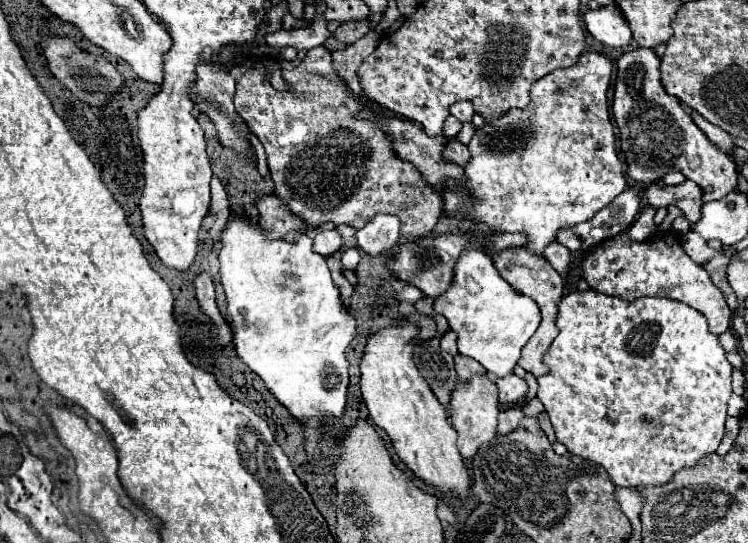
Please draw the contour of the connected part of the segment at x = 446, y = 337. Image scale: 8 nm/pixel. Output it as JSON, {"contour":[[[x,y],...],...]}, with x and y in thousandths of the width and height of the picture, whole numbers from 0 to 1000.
{"contour":[[[596,610],[596,613],[591,617],[591,628],[588,628],[588,635],[591,635],[591,643],[594,643],[594,646],[599,646],[602,654],[610,654],[610,650],[612,650],[610,628],[612,628],[612,617],[610,617],[607,610]]]}

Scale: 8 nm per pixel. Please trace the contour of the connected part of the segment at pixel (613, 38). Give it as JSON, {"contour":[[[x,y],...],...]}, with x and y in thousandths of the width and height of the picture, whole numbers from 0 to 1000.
{"contour":[[[810,9],[799,20],[783,20],[781,42],[789,64],[813,87],[829,90],[837,87],[845,72],[842,50],[837,46],[837,31],[829,28],[826,9]]]}

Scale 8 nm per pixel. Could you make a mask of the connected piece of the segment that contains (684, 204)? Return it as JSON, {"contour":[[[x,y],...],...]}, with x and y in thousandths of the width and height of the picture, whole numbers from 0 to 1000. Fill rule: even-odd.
{"contour":[[[920,330],[912,341],[898,341],[898,344],[880,344],[877,337],[872,337],[861,352],[861,366],[869,370],[872,381],[904,378],[906,385],[912,385],[912,392],[917,396],[922,414],[936,403],[933,389],[939,381],[939,359],[937,346]]]}

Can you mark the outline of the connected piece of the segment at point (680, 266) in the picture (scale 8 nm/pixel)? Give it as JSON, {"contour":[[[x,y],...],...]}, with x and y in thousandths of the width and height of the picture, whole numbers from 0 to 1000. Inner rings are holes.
{"contour":[[[837,429],[824,433],[821,440],[799,451],[786,473],[778,481],[778,510],[789,521],[791,532],[810,543],[824,543],[840,554],[856,547],[893,547],[912,554],[928,569],[933,569],[944,587],[947,602],[955,617],[963,617],[976,606],[979,573],[965,543],[965,536],[949,517],[947,503],[928,484],[909,448],[893,444],[888,436],[869,436],[858,448],[829,448],[821,455],[821,444],[845,444]]]}

